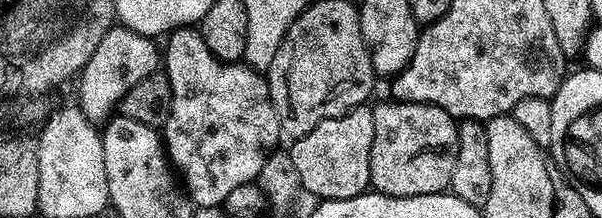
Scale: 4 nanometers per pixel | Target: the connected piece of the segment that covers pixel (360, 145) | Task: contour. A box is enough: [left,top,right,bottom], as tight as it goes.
[291,104,374,199]

